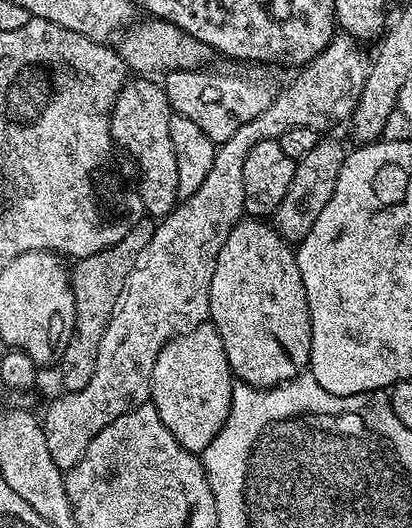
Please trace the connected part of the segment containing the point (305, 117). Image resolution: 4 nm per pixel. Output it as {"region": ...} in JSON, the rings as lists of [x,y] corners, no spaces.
{"region":[[[336,34],[331,44],[317,57],[313,57],[313,61],[309,61],[300,70],[303,72],[280,95],[278,92],[272,98],[271,104],[264,111],[257,113],[253,121],[245,121],[245,125],[241,125],[241,129],[237,129],[233,137],[216,146],[213,165],[205,176],[205,181],[201,181],[201,189],[197,189],[197,193],[193,193],[188,199],[182,200],[175,210],[156,226],[149,245],[139,255],[138,265],[132,267],[125,281],[123,296],[119,298],[107,331],[101,337],[93,377],[89,377],[85,389],[60,394],[60,399],[53,400],[48,405],[47,412],[41,415],[45,445],[49,445],[49,457],[53,457],[53,465],[57,465],[60,471],[66,473],[73,465],[77,465],[77,461],[81,461],[85,449],[89,449],[89,441],[93,441],[93,437],[97,437],[97,433],[101,433],[105,425],[117,421],[117,417],[121,417],[132,407],[139,407],[150,400],[151,374],[157,361],[157,353],[161,353],[161,349],[170,339],[182,332],[192,331],[208,318],[211,310],[209,289],[213,281],[215,262],[221,253],[221,245],[225,245],[229,233],[245,215],[243,202],[247,194],[243,169],[245,157],[249,155],[253,144],[265,139],[278,139],[281,133],[285,133],[285,129],[308,127],[323,133],[326,132],[326,127],[331,127],[342,119],[343,122],[350,120],[351,113],[361,97],[361,89],[365,85],[369,70],[368,56],[363,56],[355,47],[358,47],[356,40],[351,36]]]}

